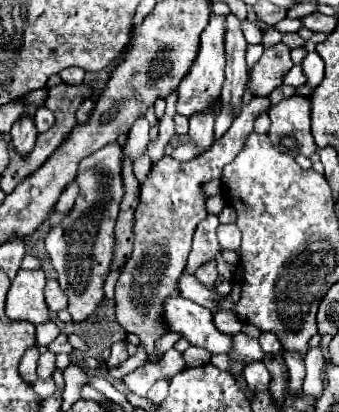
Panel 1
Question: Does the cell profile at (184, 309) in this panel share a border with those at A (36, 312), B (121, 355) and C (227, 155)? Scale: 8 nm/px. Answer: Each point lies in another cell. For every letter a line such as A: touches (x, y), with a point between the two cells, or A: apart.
A: apart
B: apart
C: touches (159, 311)

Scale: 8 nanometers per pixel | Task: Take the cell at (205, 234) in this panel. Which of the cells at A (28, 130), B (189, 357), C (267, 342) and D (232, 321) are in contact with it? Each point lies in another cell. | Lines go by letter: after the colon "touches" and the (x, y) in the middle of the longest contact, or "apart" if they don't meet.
A: apart
B: apart
C: apart
D: apart

